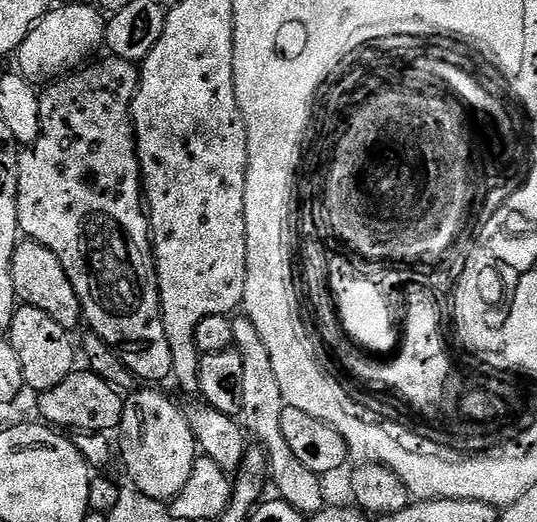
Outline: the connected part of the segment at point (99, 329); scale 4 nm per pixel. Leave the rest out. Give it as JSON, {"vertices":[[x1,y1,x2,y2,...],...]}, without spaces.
{"vertices":[[105,57,99,63,94,63,91,67,89,65,83,66,81,69,75,70,73,73,63,74,59,78,55,78,49,84,47,91,43,90,40,95,40,131,33,143,29,144,28,149,21,152,18,161,18,230,27,240,44,245,48,249,52,249,52,253,56,253,56,257,60,261,60,265,64,265,64,273,68,273,68,281,72,281,72,289,76,289,76,297,80,297,80,305,82,306,82,313,85,322,90,322,89,330,95,335,104,340,109,347,111,347,117,354,118,358,125,363,134,376,135,380,145,381,150,385,158,385,161,379,169,380,174,374,172,369,172,349,168,349,168,337,164,337,164,321,162,320,162,310,160,309,160,297,158,296,158,272,154,270,154,252,152,250,152,240,150,238,150,221,148,218,147,208,144,206,144,188,142,186,142,166,138,163,138,145,134,138,134,120,130,117,130,106,134,103,134,94,138,92,138,77,140,74,139,68,135,64,129,63,127,59,115,59,113,57]]}

